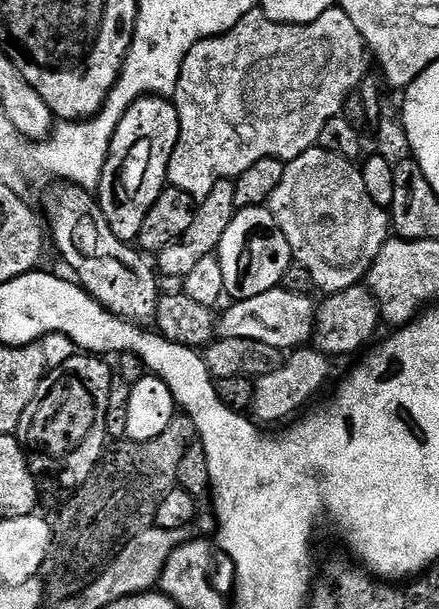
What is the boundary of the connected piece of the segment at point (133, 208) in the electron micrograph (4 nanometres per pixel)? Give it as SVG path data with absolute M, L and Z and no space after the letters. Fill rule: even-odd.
M161 95L140 97L123 115L113 136L99 186L101 209L111 223L111 231L115 231L119 239L133 243L140 238L147 211L155 207L155 199L167 188L169 160L182 132L176 104Z

